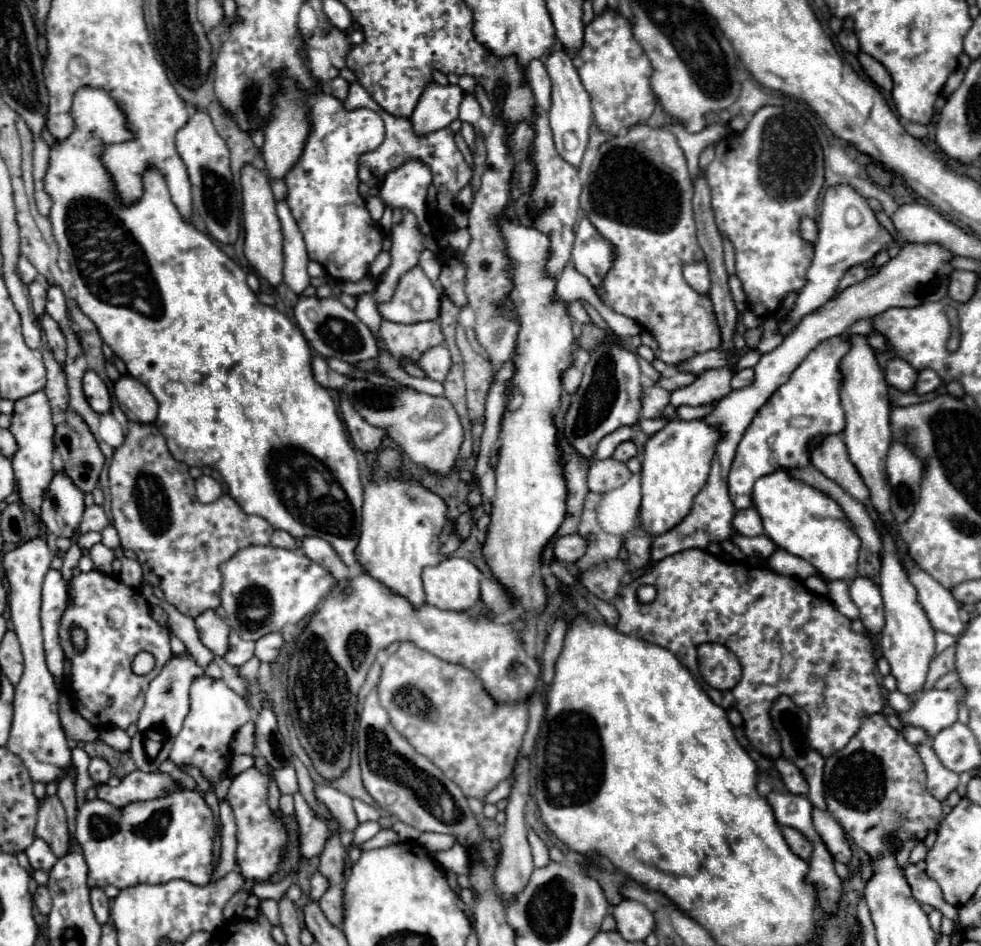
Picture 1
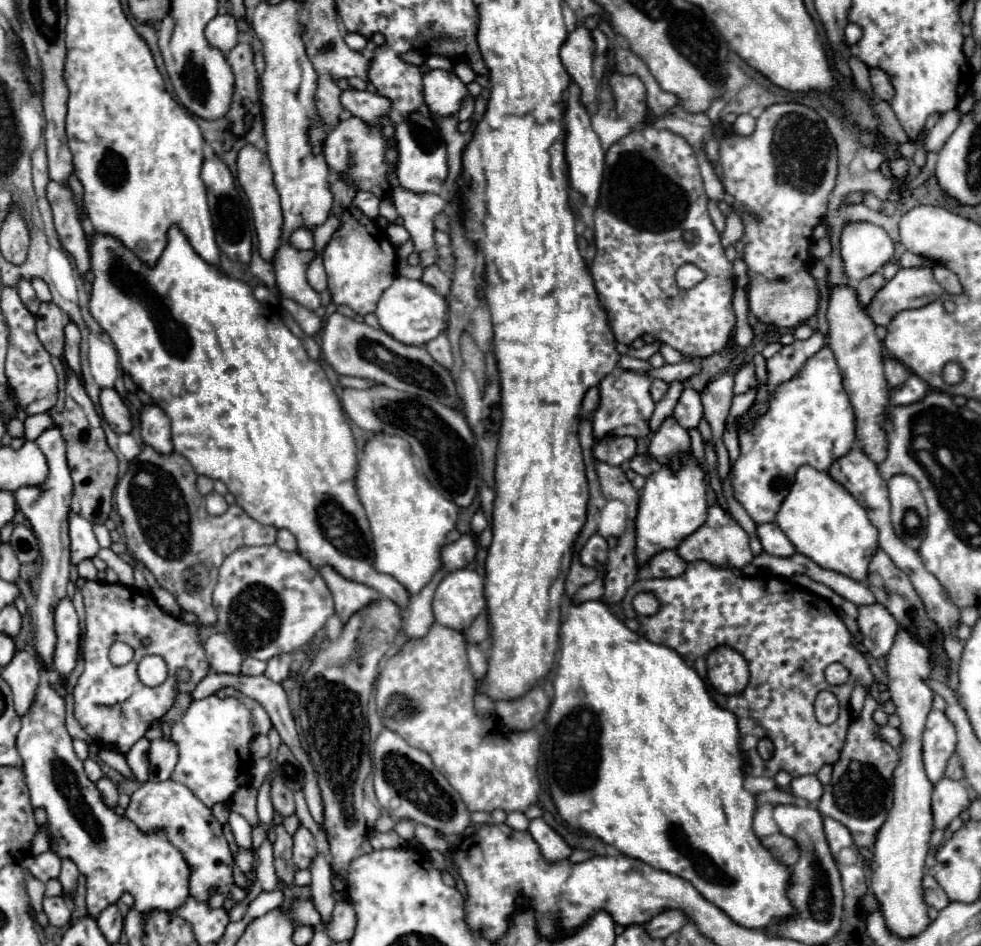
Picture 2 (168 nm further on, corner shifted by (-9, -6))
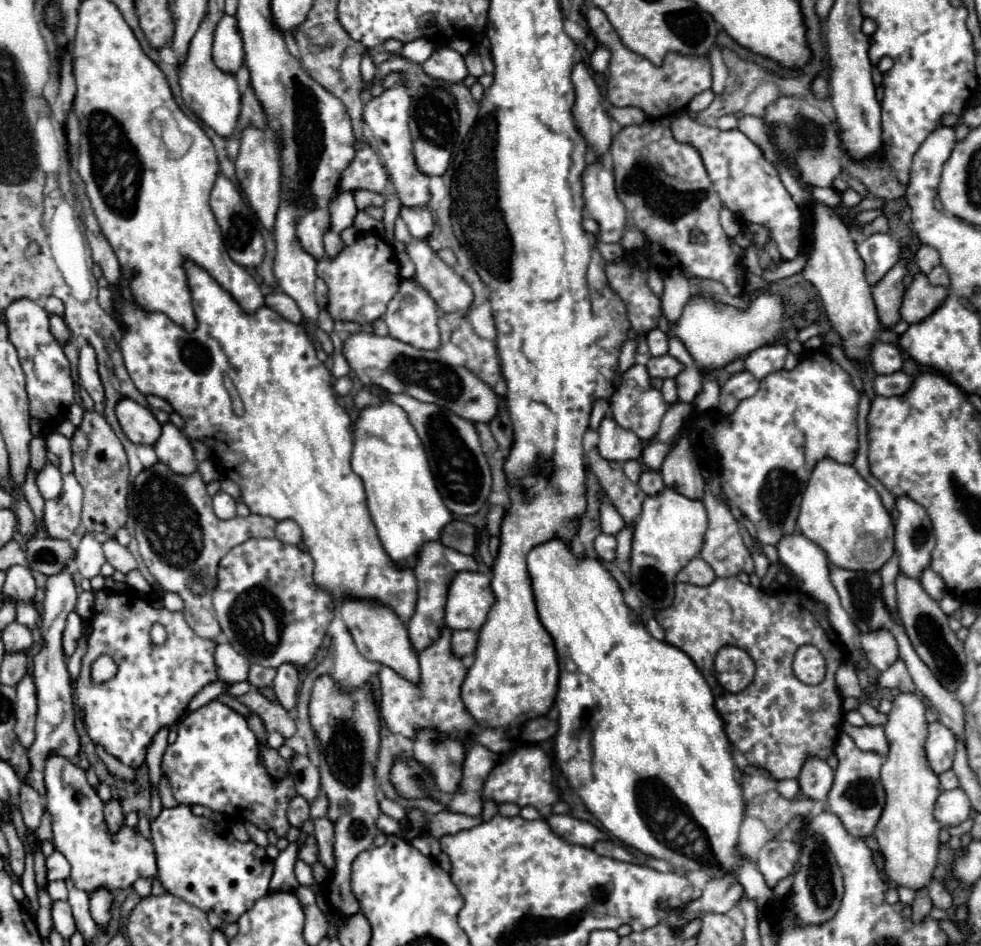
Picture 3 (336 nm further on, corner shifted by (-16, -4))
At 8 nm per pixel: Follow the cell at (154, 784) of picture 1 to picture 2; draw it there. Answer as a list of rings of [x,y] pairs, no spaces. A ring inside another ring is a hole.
[[[173,780],[145,782],[131,796],[131,802],[129,802],[129,808],[127,808],[125,816],[145,834],[151,834],[151,832],[163,828],[167,840],[183,854],[187,866],[191,868],[191,876],[189,876],[189,894],[191,894],[191,898],[195,898],[199,902],[205,902],[215,892],[229,894],[235,904],[239,904],[247,898],[247,894],[249,894],[249,890],[255,882],[255,868],[245,874],[247,886],[237,886],[235,884],[235,880],[233,880],[235,860],[233,860],[229,844],[223,836],[223,828],[213,818],[211,810],[205,808],[205,804],[201,804],[201,800],[197,800],[197,796],[193,796],[189,792],[189,788],[185,788],[183,784],[177,784]]]

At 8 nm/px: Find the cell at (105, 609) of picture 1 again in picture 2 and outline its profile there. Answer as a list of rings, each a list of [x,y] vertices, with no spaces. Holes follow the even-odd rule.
[[[85,582],[81,588],[85,602],[85,670],[79,676],[73,698],[75,698],[75,718],[81,728],[103,746],[111,746],[121,754],[127,754],[131,746],[145,736],[145,732],[153,726],[153,722],[161,720],[161,716],[173,706],[175,696],[179,692],[193,692],[199,680],[203,680],[209,672],[209,664],[205,658],[205,648],[201,640],[201,632],[197,626],[183,622],[181,618],[169,616],[163,612],[153,598],[143,596],[137,588],[129,588],[123,584],[107,584],[107,582]],[[151,638],[149,646],[143,646],[141,640]],[[119,640],[129,644],[135,650],[135,658],[125,666],[113,666],[107,658],[111,644]],[[157,654],[165,660],[169,676],[159,686],[145,686],[137,676],[137,664],[143,656]],[[179,668],[191,670],[191,680],[179,684],[175,680],[175,672]]]

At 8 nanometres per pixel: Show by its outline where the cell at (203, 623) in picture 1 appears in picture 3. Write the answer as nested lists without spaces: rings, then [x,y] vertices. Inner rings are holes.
[[[218,644],[216,646],[216,668],[218,668],[218,678],[226,684],[242,682],[248,678],[248,668],[250,662],[242,654],[238,654],[232,644]]]

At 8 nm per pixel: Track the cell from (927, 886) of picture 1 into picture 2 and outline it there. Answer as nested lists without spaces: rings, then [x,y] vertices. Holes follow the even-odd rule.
[[[925,874],[923,888],[925,888],[925,902],[927,902],[927,906],[933,906],[933,908],[941,910],[941,908],[945,908],[949,904],[949,898],[945,896],[945,892],[937,884],[937,880],[933,880],[933,876]]]

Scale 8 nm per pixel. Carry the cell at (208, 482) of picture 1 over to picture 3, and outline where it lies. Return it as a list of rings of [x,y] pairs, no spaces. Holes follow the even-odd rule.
[[[216,492],[214,496],[214,512],[218,518],[222,520],[228,520],[228,518],[234,518],[236,516],[236,502],[232,496],[228,496],[226,492]]]

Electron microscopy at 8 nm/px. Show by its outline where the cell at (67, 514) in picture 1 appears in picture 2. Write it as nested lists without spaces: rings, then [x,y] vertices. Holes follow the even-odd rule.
[[[71,514],[69,518],[69,536],[71,536],[71,562],[79,564],[87,558],[95,558],[99,552],[97,538],[93,534],[93,524],[85,518]]]

